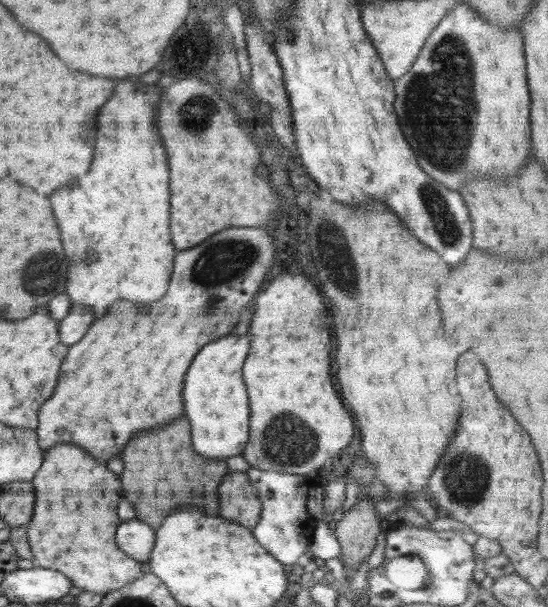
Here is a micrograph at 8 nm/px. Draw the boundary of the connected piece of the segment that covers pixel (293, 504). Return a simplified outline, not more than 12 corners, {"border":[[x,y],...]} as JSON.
{"border":[[250,468],[262,505],[252,535],[283,565],[315,525],[304,475]]}

